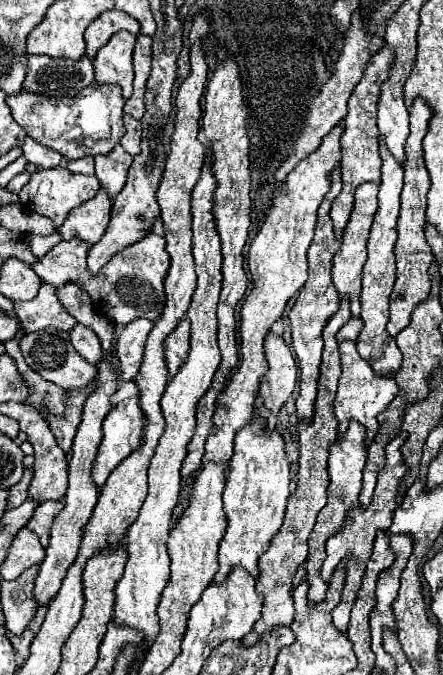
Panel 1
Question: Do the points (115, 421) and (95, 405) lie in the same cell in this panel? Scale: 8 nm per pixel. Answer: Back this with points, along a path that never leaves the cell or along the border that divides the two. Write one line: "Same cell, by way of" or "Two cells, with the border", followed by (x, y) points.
Two cells, with the border (101, 487), (94, 482), (92, 470), (98, 455), (100, 442), (102, 442), (102, 424), (110, 410), (112, 410), (114, 402)

